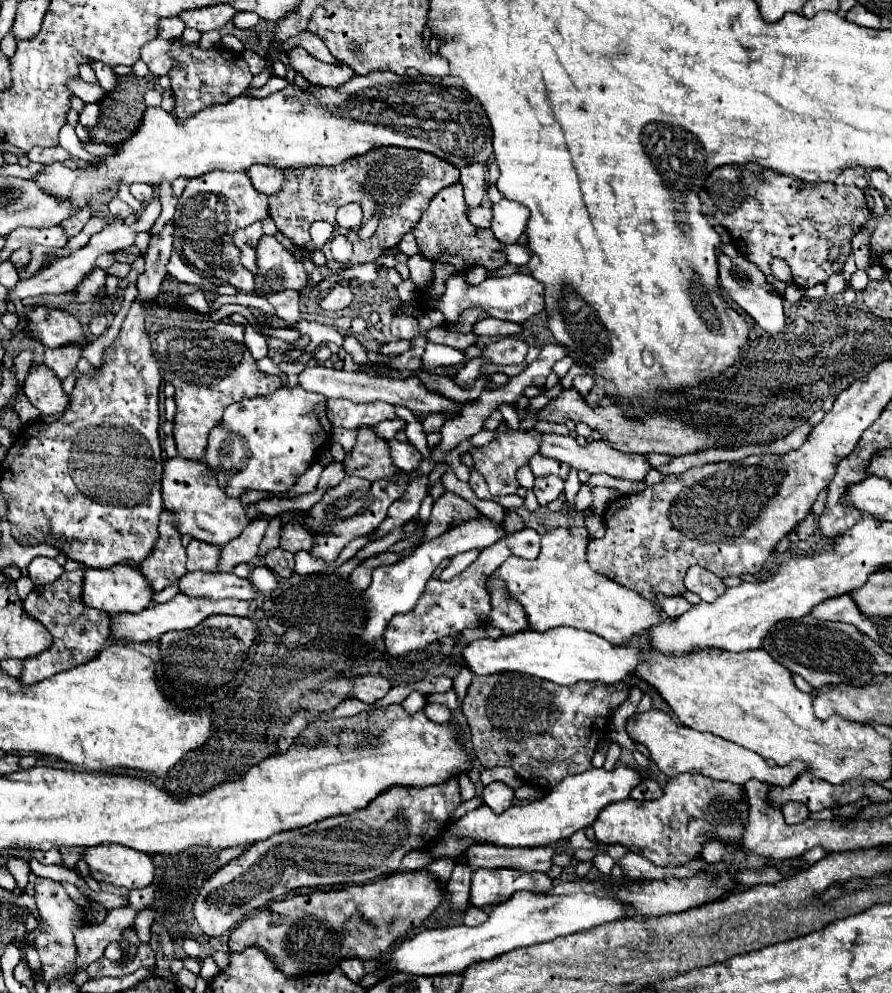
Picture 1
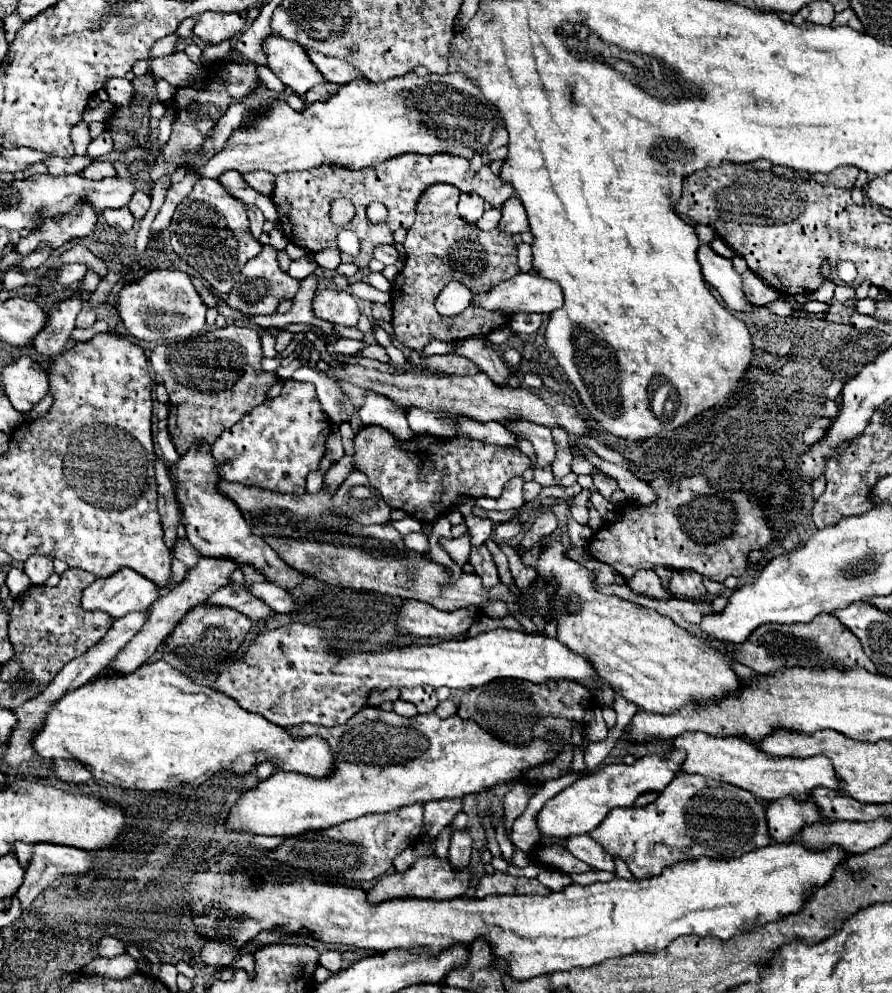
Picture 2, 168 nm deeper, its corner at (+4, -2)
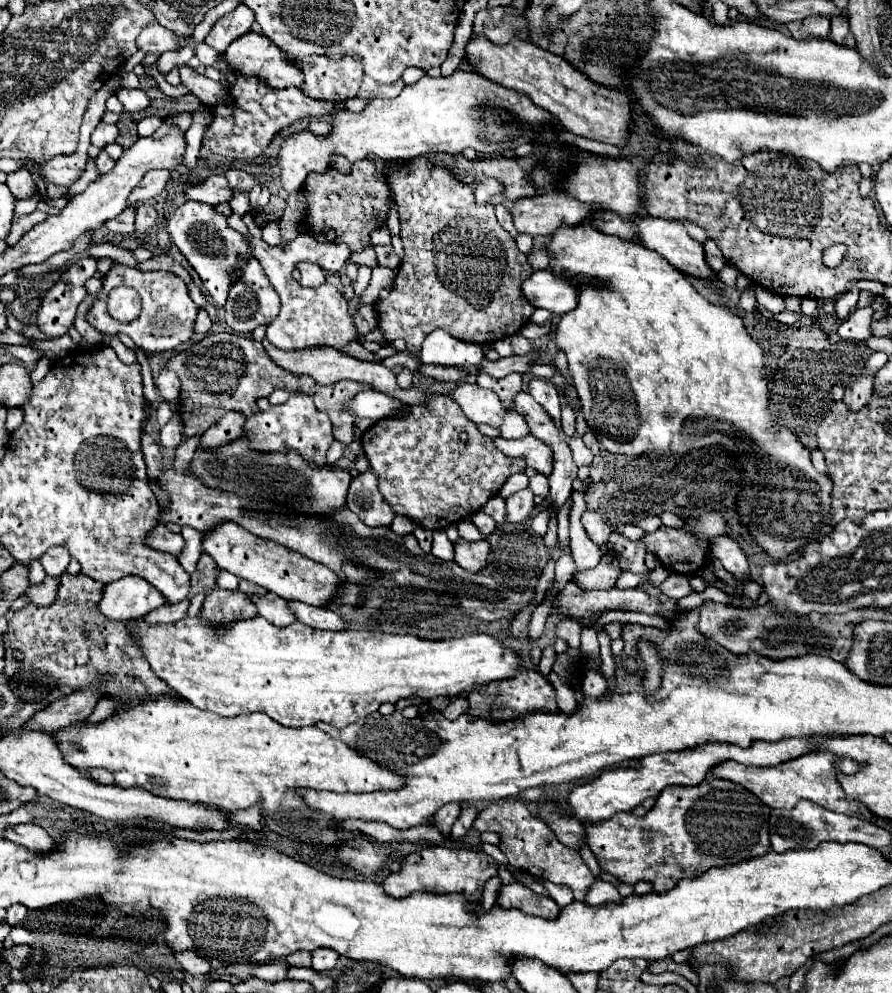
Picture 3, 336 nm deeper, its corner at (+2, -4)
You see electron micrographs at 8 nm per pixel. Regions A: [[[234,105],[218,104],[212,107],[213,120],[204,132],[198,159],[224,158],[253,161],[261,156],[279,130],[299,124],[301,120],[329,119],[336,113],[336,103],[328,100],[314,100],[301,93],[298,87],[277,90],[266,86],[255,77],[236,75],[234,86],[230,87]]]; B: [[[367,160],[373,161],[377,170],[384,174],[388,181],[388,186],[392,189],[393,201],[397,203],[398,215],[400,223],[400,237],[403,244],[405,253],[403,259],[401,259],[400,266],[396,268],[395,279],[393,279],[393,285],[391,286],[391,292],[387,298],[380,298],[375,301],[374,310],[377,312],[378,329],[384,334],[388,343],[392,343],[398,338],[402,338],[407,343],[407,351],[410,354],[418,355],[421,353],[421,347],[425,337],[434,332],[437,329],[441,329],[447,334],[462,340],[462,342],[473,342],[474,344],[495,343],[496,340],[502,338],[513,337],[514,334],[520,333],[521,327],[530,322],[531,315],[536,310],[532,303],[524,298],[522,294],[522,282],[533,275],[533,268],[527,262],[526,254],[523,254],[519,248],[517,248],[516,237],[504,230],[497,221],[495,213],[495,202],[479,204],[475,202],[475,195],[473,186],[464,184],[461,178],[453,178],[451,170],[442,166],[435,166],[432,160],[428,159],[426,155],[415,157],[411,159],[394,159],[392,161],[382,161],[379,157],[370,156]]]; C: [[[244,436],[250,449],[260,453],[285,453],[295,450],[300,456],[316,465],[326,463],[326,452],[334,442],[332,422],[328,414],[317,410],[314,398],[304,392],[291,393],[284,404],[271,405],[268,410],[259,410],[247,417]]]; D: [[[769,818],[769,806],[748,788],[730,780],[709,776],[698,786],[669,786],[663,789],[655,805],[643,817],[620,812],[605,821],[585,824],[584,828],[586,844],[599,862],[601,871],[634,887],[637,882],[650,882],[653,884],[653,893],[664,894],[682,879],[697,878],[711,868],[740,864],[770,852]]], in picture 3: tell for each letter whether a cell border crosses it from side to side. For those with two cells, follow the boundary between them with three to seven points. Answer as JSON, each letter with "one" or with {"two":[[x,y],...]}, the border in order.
{"A":"one","B":"one","C":"one","D":"one"}

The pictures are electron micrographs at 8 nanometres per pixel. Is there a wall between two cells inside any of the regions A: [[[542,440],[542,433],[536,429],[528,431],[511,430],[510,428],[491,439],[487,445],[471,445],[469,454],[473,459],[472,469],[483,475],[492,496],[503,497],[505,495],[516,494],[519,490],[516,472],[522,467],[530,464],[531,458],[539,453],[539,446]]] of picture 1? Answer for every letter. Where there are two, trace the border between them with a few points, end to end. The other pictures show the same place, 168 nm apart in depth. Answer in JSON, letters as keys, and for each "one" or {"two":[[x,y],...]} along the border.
{"A":"one"}

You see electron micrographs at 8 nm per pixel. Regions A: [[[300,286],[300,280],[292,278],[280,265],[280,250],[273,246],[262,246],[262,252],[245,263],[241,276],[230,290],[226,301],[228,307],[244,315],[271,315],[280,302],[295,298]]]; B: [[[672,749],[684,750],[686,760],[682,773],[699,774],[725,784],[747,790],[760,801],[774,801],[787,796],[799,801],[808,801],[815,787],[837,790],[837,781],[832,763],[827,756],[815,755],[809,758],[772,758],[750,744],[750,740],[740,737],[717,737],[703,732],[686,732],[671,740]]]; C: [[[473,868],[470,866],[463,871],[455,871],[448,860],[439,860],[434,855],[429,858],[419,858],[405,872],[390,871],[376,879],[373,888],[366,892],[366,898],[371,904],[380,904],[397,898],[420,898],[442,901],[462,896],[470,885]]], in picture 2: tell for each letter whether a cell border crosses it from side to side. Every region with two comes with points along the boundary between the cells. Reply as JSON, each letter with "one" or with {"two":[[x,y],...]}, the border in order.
{"A":"one","B":"one","C":"one"}

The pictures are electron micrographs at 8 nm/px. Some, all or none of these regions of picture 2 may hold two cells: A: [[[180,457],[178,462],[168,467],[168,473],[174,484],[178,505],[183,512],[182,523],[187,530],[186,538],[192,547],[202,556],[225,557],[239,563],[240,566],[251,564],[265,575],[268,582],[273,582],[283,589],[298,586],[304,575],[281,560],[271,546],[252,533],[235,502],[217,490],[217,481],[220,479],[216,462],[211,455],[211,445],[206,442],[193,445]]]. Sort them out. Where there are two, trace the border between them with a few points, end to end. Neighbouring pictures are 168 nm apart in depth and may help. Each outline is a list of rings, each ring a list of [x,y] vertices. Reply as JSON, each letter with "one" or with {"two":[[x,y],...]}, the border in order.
{"A":"one"}

